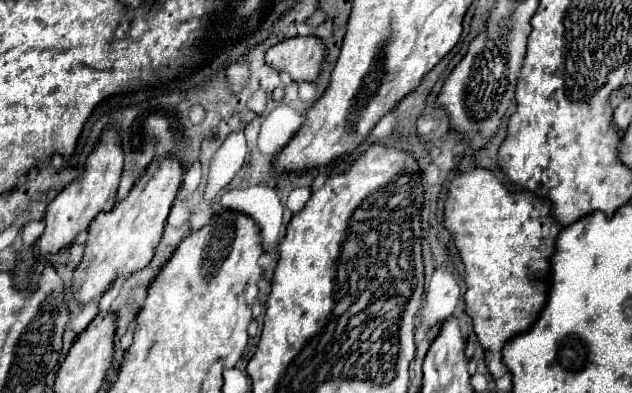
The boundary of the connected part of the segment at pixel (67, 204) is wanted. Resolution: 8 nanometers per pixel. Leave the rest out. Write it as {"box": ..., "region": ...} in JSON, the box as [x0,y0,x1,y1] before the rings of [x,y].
{"box":[34,129,124,259],"region":[[[108,129],[108,131],[104,131],[104,135],[102,135],[98,147],[94,149],[94,153],[88,157],[84,177],[74,181],[74,183],[70,183],[48,205],[46,217],[44,217],[44,223],[46,223],[44,233],[40,235],[40,239],[34,245],[36,259],[40,255],[58,253],[64,247],[70,247],[76,241],[76,237],[82,231],[88,229],[90,221],[98,213],[110,211],[110,207],[114,207],[114,203],[116,203],[116,189],[118,189],[120,175],[122,175],[122,165],[124,165],[124,153],[120,149],[120,135],[118,135],[116,129]]]}

